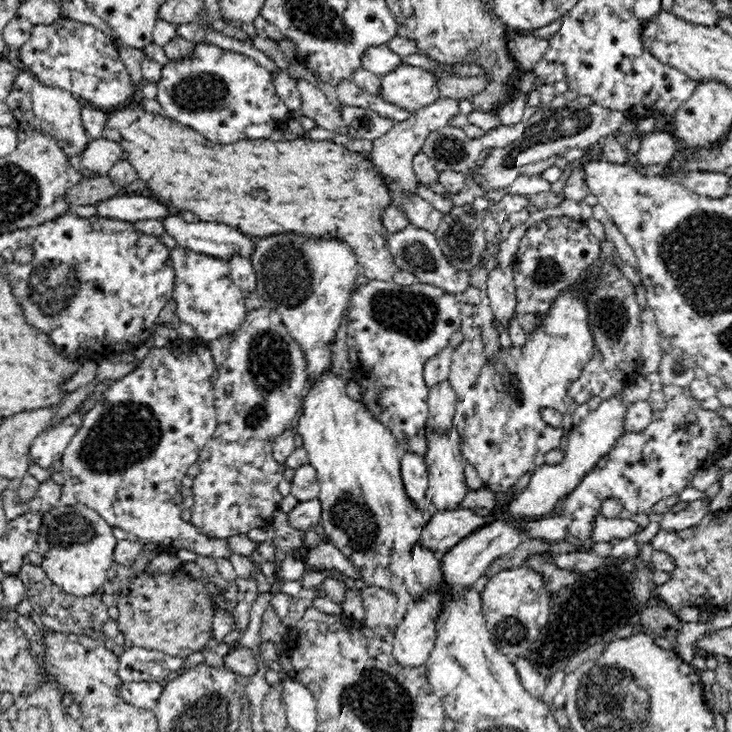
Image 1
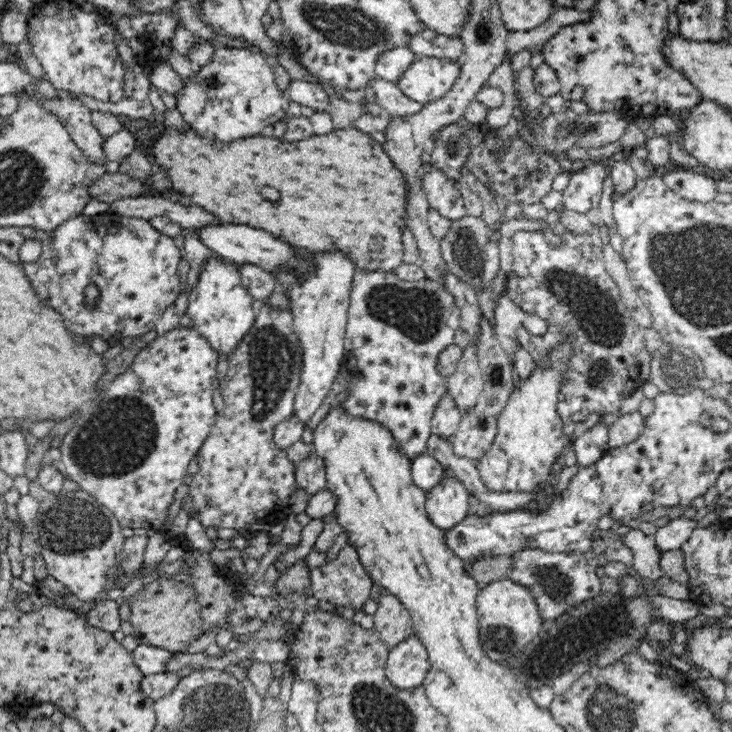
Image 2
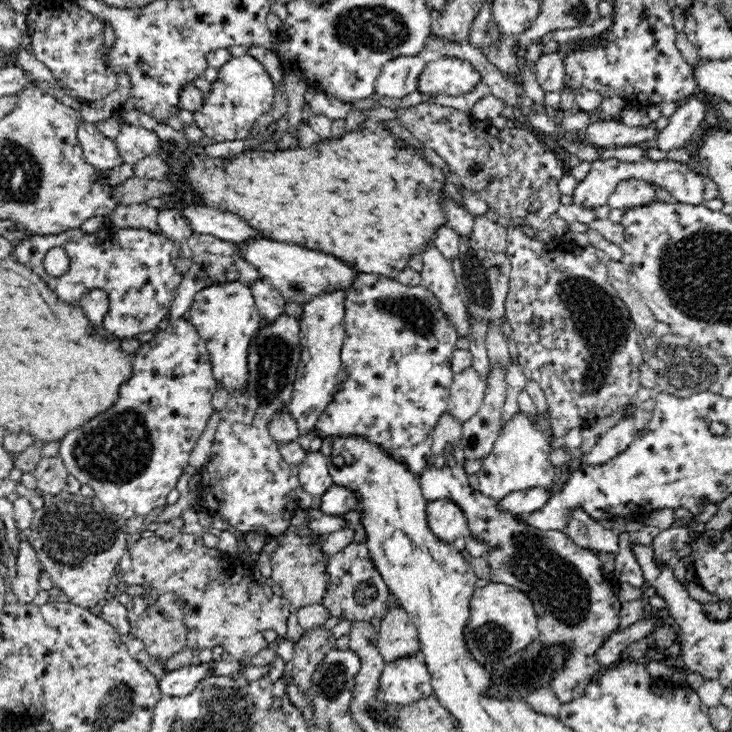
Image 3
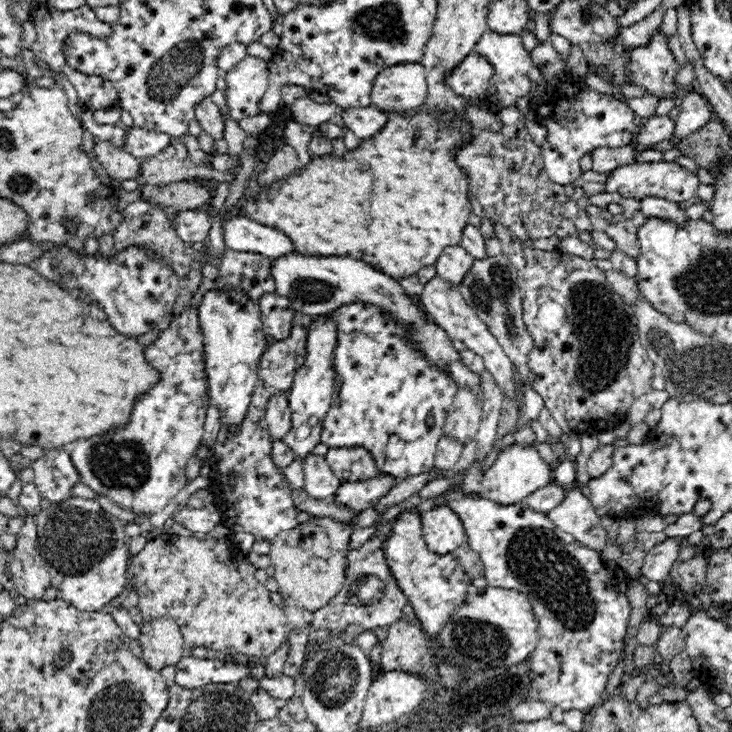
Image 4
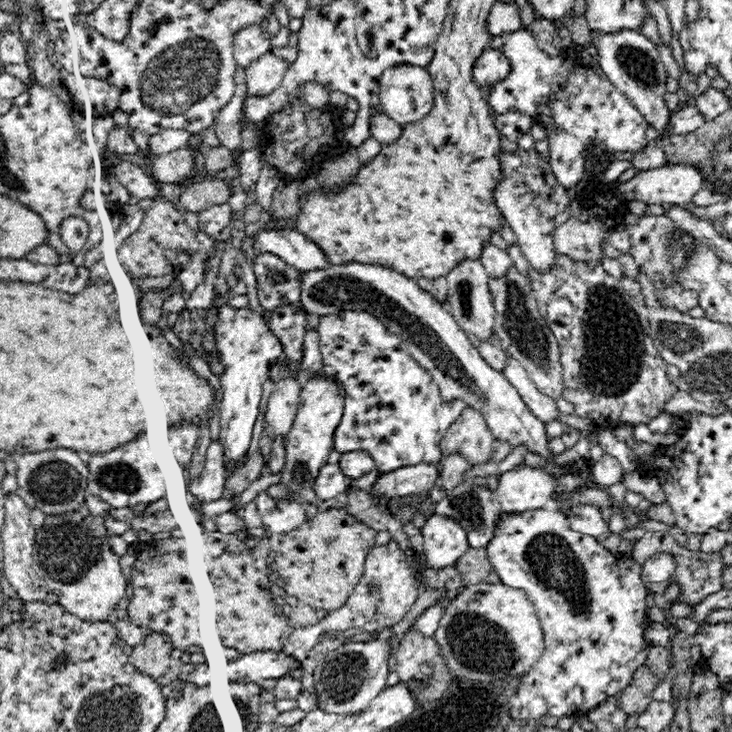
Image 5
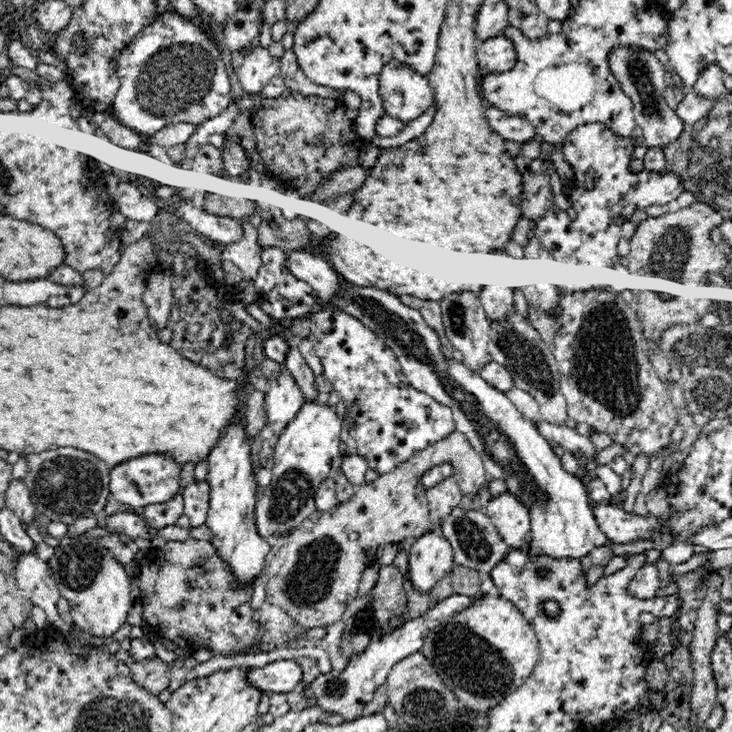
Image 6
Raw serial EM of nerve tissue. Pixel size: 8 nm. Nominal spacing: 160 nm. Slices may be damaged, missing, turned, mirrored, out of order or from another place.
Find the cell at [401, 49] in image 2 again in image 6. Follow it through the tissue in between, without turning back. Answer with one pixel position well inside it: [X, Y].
[405, 94]

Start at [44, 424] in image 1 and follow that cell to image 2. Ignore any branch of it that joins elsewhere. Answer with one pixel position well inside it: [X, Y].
[13, 451]

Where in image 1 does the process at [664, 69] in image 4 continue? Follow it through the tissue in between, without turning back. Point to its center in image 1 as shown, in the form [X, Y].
[598, 41]

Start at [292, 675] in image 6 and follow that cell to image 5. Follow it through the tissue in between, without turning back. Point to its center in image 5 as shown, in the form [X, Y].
[254, 667]

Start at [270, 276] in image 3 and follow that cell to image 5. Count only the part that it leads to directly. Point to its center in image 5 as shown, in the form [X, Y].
[433, 337]

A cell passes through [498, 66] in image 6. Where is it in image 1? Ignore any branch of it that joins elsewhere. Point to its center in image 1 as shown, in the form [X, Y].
[413, 88]

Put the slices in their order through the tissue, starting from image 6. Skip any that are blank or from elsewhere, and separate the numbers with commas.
6, 5, 4, 3, 2, 1

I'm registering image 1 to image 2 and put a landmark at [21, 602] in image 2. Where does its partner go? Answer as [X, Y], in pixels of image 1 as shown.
[19, 609]

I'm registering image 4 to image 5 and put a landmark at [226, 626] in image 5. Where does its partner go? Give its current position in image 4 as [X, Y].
[219, 628]

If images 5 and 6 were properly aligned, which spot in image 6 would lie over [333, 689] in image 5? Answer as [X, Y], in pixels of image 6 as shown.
[323, 701]

